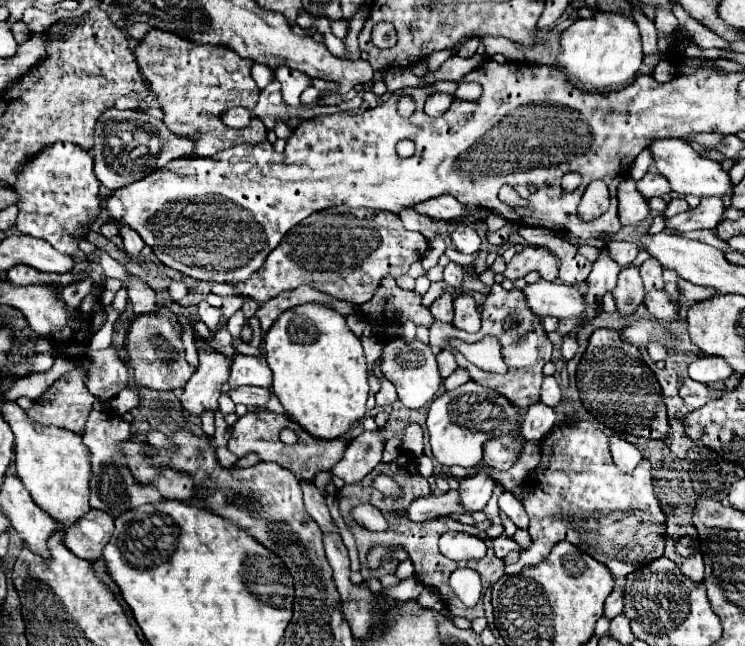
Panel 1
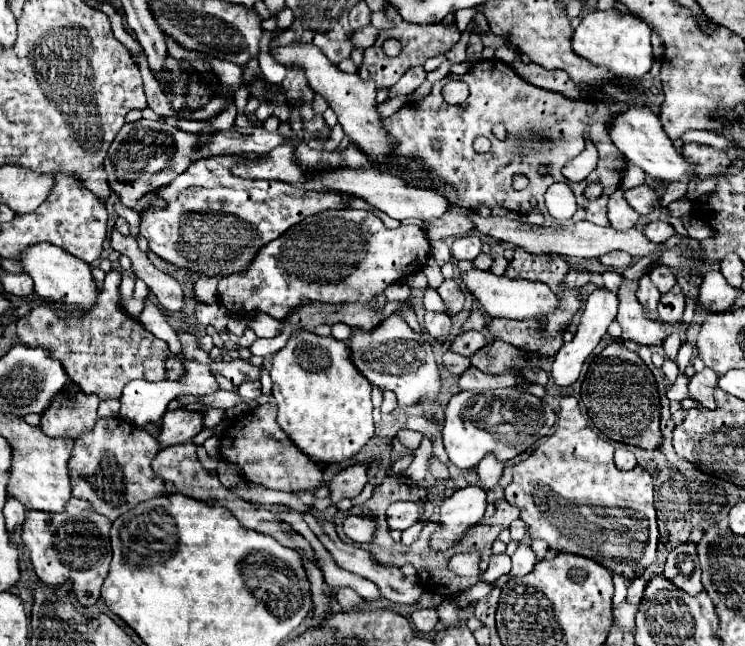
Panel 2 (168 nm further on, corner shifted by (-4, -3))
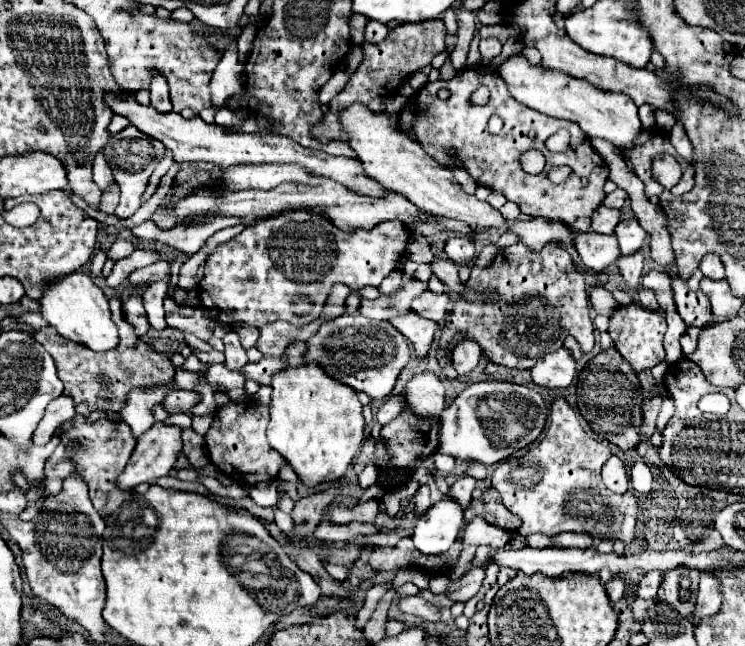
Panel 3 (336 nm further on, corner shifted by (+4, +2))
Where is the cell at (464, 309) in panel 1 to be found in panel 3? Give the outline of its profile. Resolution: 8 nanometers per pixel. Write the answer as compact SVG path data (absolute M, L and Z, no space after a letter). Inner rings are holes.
M462 340L452 352L454 368L458 374L468 374L480 360L480 346L474 340Z

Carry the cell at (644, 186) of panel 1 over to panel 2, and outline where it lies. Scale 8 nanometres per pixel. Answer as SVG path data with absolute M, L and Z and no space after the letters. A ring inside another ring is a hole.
M638 185L632 187L628 191L624 191L628 205L638 211L640 215L648 215L652 213L652 209L658 205L658 193L654 189L650 189L648 185Z

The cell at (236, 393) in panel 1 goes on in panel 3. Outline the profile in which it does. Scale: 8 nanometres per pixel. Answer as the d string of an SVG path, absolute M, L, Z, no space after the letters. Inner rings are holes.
M178 390L178 392L170 392L170 396L166 396L164 400L164 408L170 410L170 414L176 412L190 412L190 408L194 408L200 402L200 392L186 392L186 390Z

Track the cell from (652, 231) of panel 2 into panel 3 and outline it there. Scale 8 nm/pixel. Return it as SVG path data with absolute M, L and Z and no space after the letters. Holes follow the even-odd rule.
M630 218L630 220L622 220L616 228L616 238L620 244L622 254L634 254L642 248L642 242L646 240L646 230L640 226L638 220Z

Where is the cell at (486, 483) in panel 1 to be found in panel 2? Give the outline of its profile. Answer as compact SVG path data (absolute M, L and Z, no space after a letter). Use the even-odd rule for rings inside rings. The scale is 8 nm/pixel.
M472 485L458 489L452 497L444 499L440 505L438 529L430 537L430 549L436 553L448 551L452 545L460 543L466 531L476 525L486 509L486 493Z

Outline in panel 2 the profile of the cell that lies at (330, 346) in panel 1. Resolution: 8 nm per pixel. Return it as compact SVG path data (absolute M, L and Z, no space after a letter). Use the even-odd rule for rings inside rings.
M300 329L288 339L286 347L274 355L270 377L274 383L272 397L278 405L278 425L282 427L282 431L286 431L290 441L302 453L308 453L310 459L318 465L342 463L346 459L352 459L374 435L370 401L372 385L352 365L346 341L336 341L334 337L318 337L312 331Z

